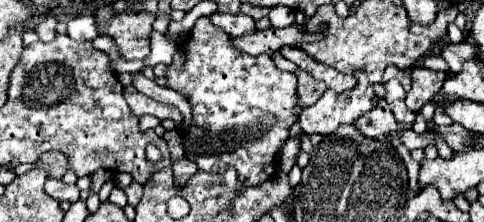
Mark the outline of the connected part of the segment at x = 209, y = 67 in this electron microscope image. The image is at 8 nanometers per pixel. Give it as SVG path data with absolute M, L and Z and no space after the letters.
M201 17L189 37L179 43L173 63L167 65L165 79L165 87L185 95L191 103L193 117L187 131L181 129L183 117L177 107L161 105L133 89L133 85L125 87L127 103L135 117L153 115L161 121L175 121L187 159L195 161L199 171L223 173L227 167L233 167L245 187L261 185L277 173L275 157L289 139L291 125L299 121L303 111L303 107L299 107L297 77L293 73L279 71L269 55L253 57L239 53L221 27L215 27L209 17Z

